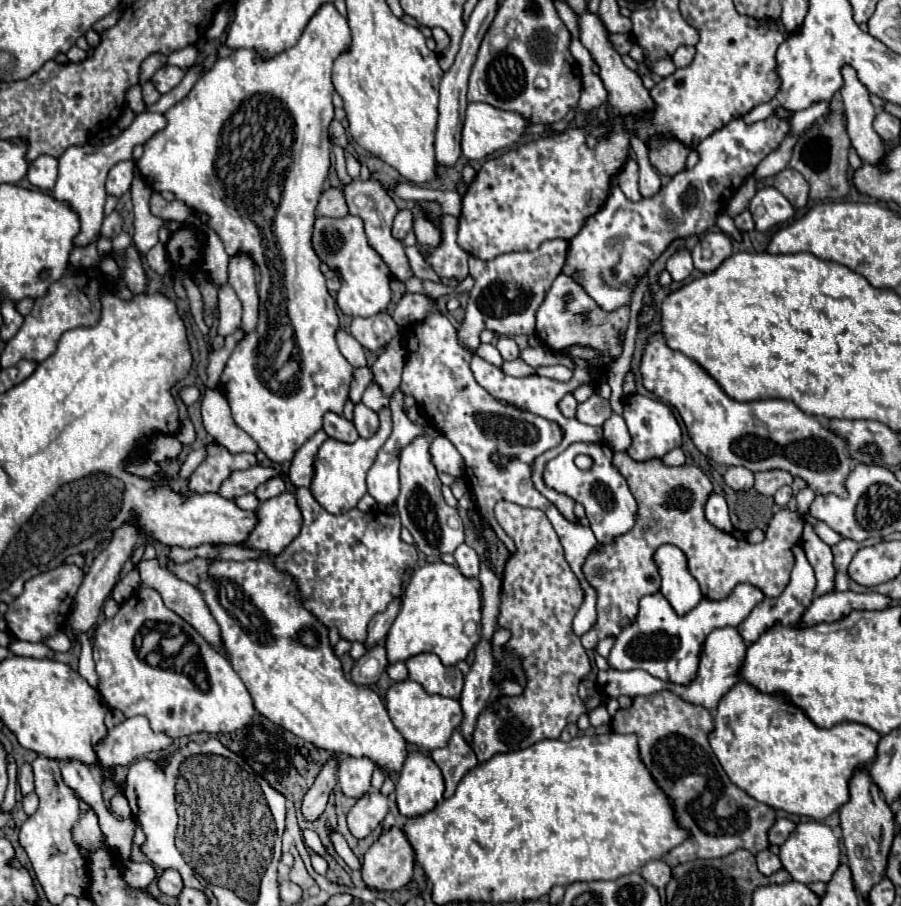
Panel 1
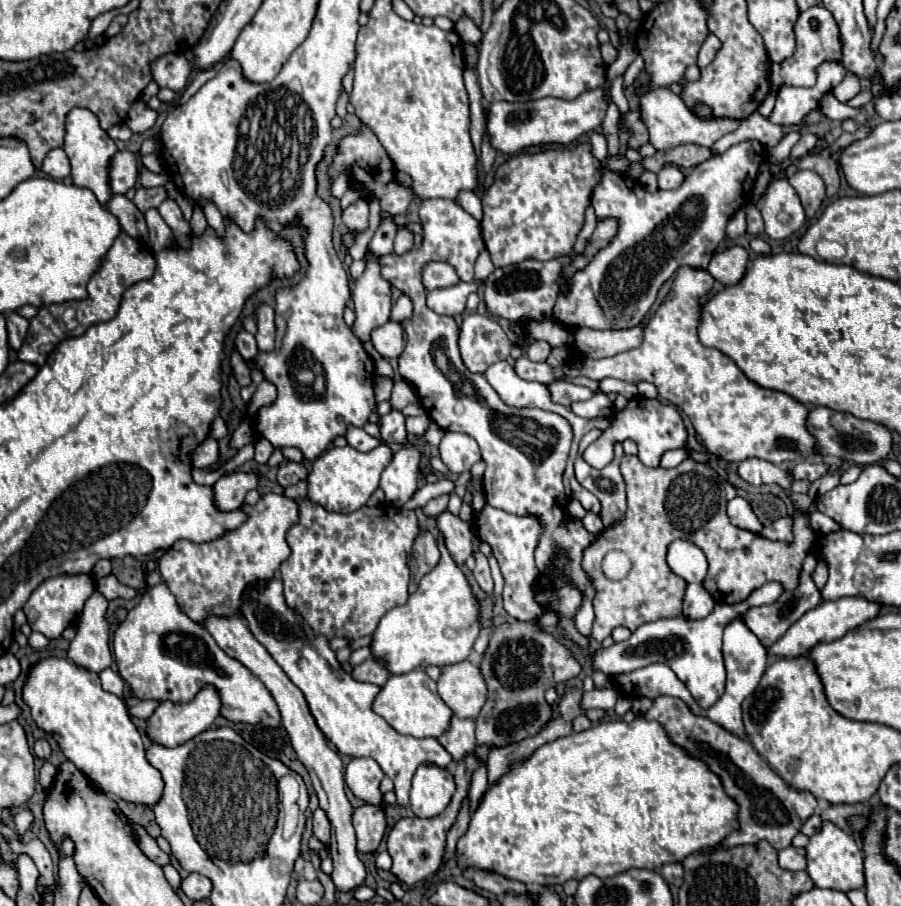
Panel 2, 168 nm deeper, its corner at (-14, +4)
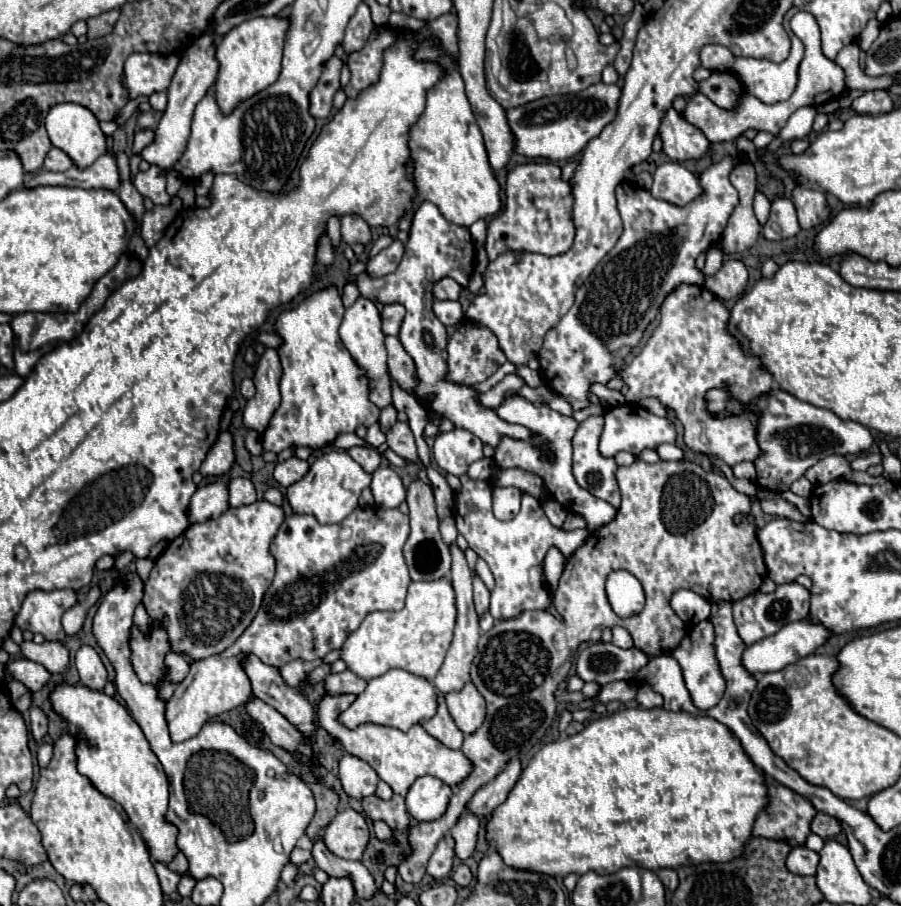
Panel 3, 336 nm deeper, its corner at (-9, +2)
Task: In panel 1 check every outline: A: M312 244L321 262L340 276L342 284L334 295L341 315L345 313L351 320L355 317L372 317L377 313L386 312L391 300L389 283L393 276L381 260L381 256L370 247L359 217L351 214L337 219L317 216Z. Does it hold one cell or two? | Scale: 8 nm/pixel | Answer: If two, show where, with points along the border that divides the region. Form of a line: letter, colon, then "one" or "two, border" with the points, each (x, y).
A: one

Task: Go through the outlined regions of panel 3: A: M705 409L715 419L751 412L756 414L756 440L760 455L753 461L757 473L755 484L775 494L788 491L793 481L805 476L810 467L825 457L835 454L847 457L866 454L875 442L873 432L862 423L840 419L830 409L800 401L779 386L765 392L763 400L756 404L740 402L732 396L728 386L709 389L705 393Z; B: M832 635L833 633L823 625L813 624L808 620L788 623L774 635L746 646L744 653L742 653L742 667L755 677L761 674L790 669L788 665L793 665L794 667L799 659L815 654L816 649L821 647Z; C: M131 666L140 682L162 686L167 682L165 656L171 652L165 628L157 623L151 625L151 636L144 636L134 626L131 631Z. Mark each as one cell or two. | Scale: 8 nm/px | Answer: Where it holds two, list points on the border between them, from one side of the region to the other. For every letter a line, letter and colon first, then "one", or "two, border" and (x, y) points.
A: one
B: one
C: one

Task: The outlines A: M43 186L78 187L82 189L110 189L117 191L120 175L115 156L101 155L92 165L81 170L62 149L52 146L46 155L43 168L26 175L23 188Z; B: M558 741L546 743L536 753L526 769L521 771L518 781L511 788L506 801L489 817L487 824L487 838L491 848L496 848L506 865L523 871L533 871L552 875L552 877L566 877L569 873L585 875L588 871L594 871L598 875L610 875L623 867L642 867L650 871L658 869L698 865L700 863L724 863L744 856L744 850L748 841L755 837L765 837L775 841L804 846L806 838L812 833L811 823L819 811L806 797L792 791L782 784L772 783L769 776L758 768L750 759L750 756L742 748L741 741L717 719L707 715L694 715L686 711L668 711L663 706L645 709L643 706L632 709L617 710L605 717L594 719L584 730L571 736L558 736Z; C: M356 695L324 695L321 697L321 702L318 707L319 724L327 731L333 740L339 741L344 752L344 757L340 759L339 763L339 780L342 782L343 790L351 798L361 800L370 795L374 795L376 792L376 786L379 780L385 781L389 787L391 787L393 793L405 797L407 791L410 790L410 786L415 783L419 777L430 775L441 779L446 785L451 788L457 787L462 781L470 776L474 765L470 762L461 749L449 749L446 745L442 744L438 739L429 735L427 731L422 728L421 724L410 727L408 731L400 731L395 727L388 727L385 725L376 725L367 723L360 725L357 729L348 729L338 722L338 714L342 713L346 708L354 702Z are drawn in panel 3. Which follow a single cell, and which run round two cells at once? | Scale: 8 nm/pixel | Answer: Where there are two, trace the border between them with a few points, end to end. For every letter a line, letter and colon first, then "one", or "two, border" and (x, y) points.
A: two, border (74, 165), (72, 164), (66, 170), (60, 171), (42, 168)
B: two, border (770, 781), (768, 784), (768, 802), (753, 823), (753, 835)
C: two, border (345, 752), (347, 751), (361, 758), (375, 772), (379, 779)

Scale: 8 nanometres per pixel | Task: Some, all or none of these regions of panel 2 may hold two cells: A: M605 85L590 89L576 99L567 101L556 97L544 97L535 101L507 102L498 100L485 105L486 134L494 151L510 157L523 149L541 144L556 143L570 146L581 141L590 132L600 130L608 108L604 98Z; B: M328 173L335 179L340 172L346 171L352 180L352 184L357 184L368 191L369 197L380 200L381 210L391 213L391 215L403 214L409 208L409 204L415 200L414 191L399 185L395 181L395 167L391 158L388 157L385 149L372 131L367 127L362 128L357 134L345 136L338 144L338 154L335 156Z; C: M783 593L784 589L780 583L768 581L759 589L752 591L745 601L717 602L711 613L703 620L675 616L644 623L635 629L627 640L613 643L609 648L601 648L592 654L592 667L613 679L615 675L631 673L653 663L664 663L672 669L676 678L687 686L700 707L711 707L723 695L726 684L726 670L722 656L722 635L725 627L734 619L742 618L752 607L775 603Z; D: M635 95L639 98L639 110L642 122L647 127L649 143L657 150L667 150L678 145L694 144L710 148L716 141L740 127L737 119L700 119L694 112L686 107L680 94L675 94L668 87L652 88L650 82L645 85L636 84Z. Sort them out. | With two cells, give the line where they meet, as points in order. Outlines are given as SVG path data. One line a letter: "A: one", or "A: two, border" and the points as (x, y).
A: one
B: one
C: one
D: one

